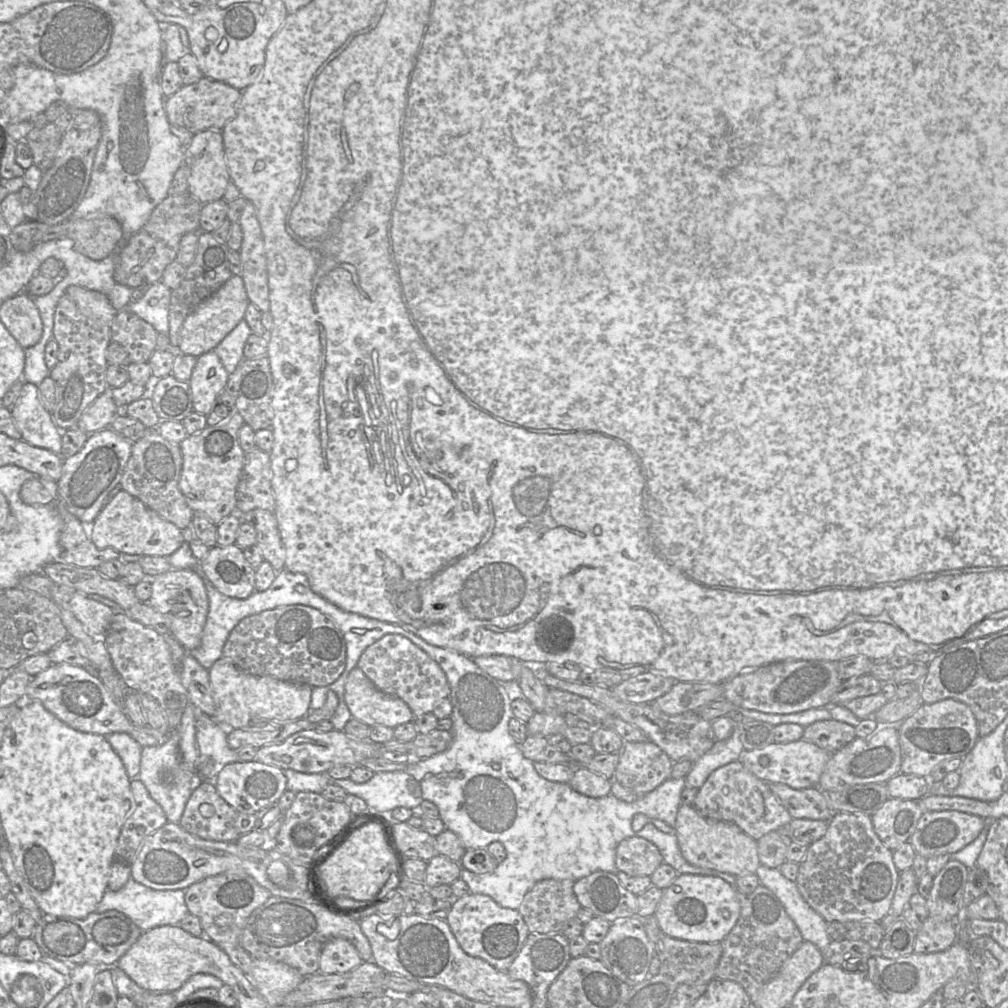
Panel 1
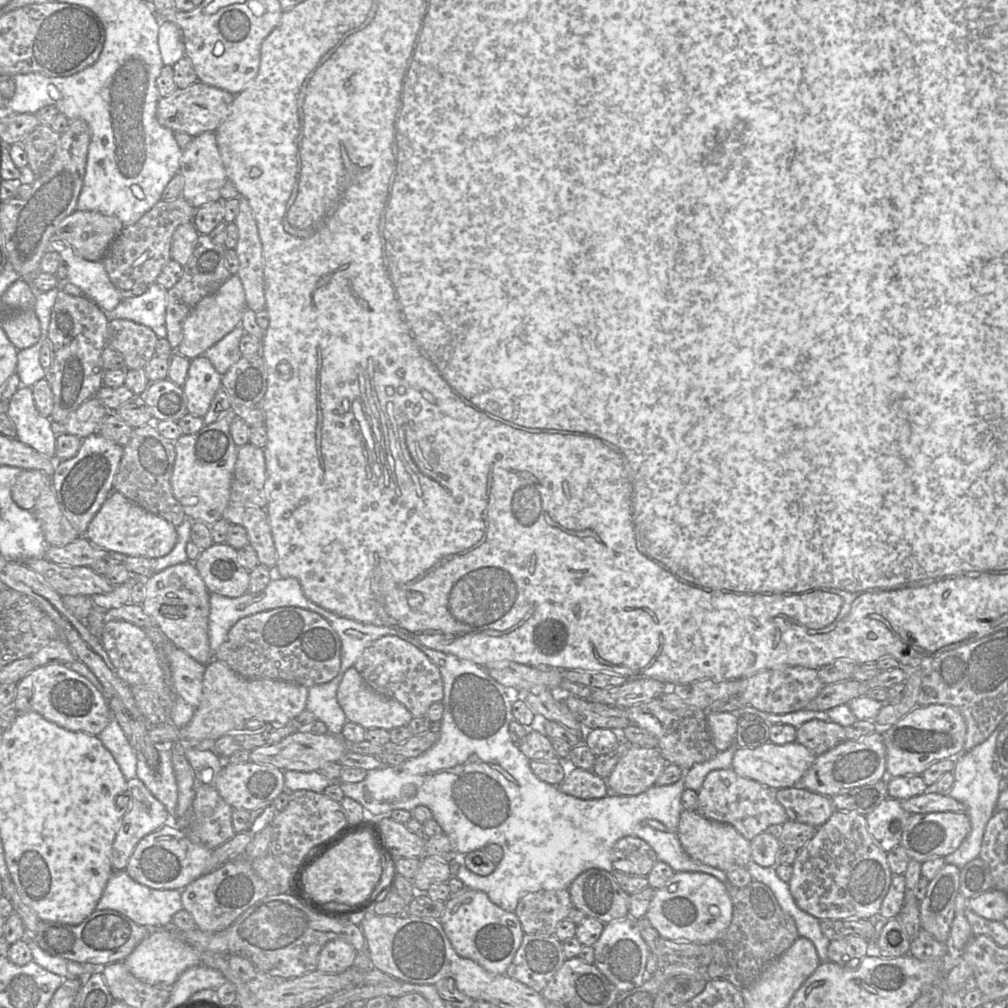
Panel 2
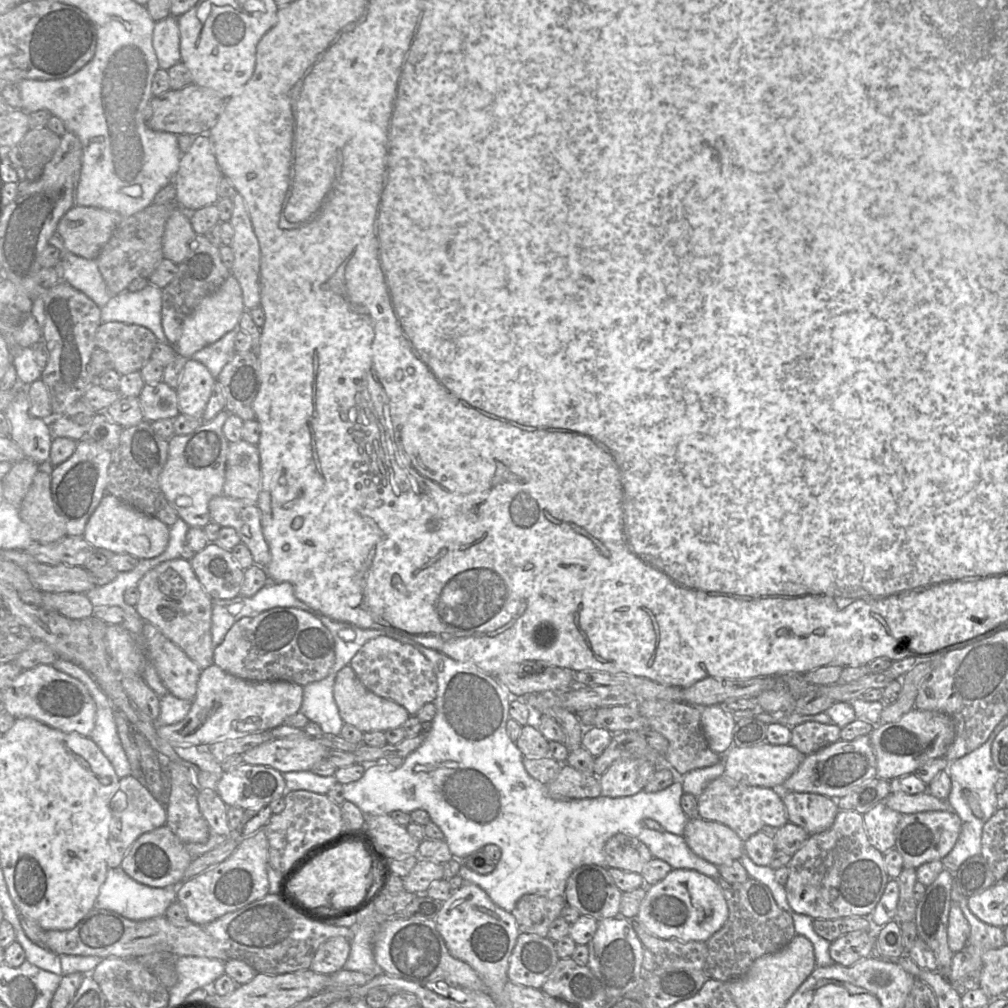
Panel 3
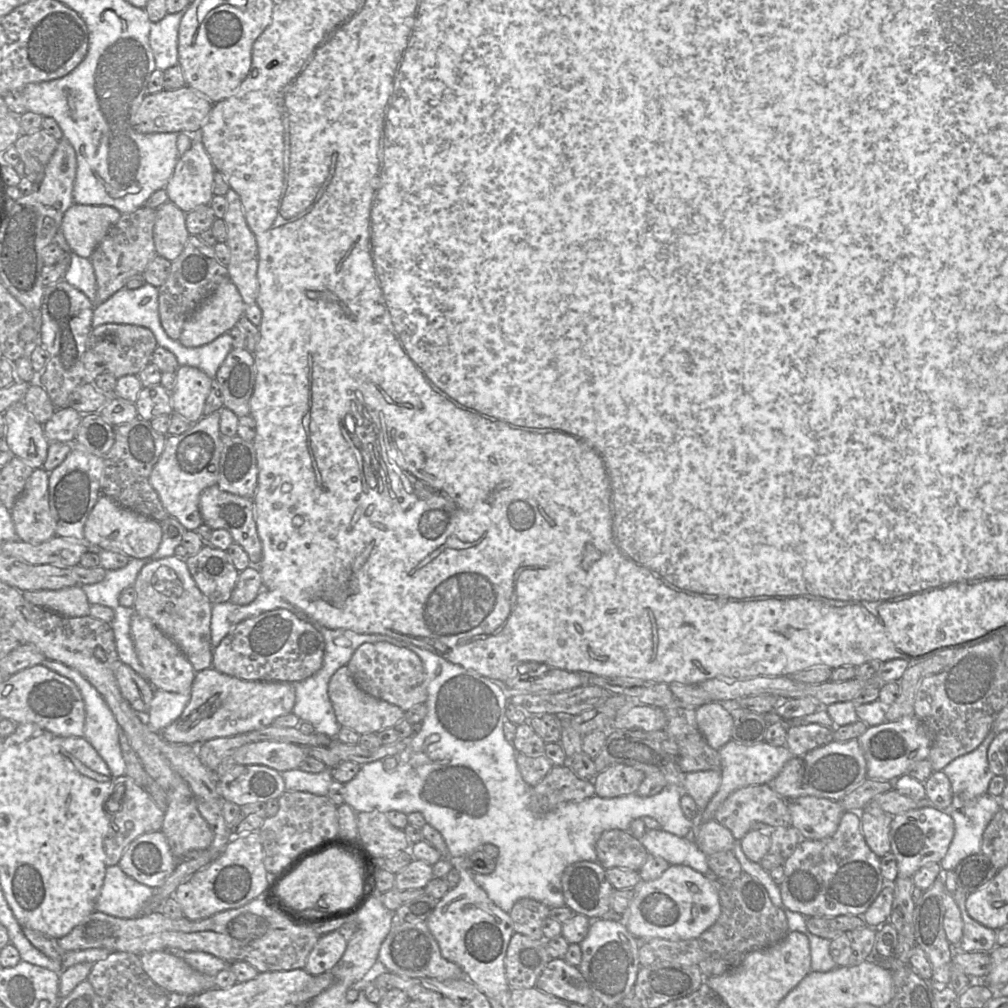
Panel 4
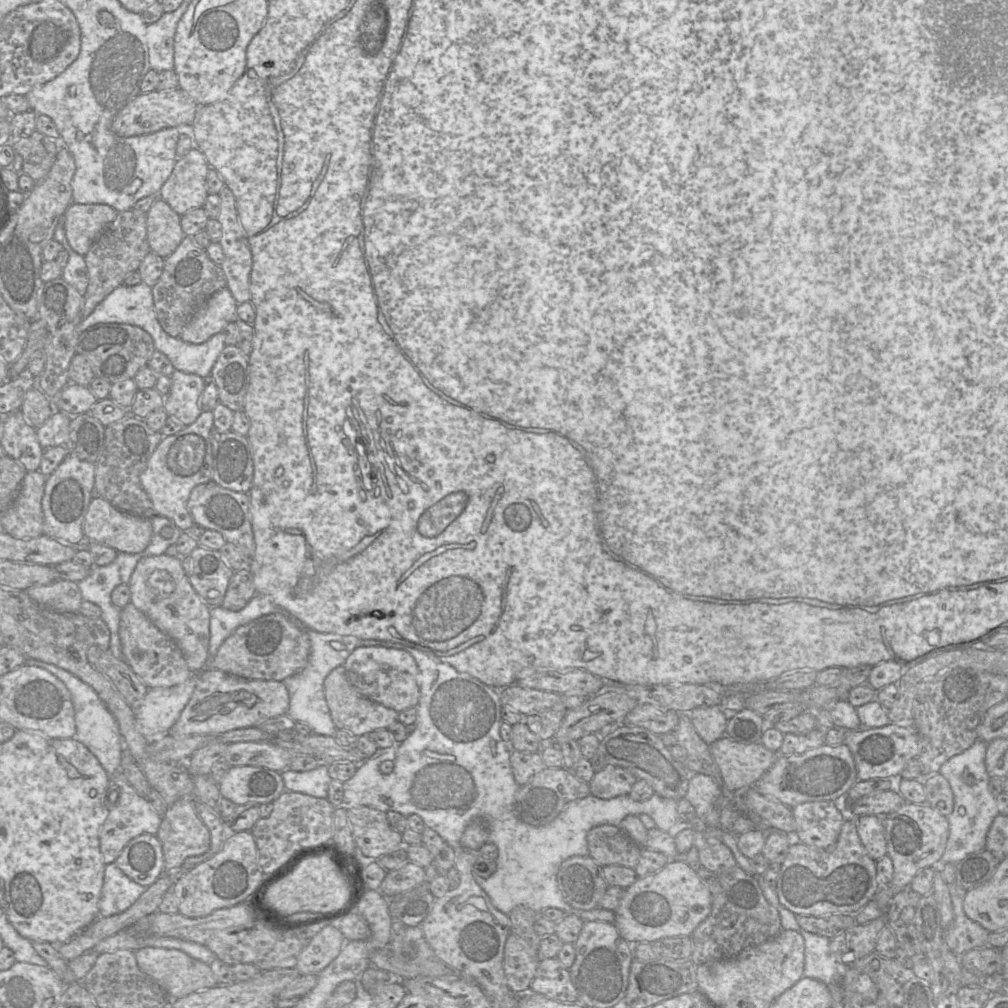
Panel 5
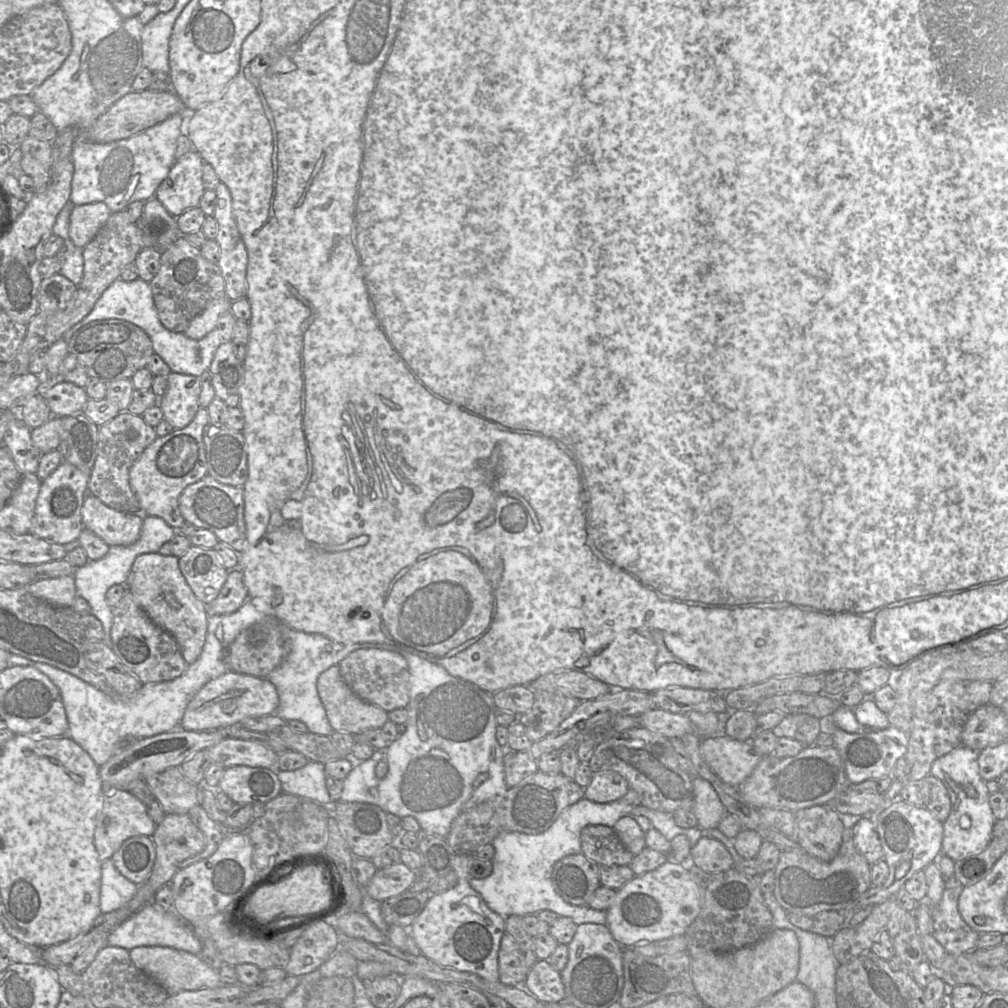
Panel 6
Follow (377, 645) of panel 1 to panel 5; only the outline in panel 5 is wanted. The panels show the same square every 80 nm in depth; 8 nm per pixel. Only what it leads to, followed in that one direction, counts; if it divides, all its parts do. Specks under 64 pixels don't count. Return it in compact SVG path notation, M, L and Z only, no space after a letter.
M363 646L356 648L343 666L351 684L366 698L397 712L418 705L419 669L410 653L382 646Z

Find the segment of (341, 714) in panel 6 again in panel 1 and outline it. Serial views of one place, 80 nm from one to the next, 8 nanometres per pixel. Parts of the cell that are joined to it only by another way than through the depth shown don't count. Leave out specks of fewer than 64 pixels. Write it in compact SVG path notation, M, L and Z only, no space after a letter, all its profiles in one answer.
M354 667L345 685L345 702L352 718L368 725L395 728L414 720L409 706L399 697L380 691L359 667Z

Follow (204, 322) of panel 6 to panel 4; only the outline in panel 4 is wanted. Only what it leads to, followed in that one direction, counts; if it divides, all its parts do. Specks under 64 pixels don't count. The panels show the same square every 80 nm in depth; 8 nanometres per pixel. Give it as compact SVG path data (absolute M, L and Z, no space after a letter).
M231 280L222 283L185 321L179 342L199 347L215 340L234 327L246 305Z

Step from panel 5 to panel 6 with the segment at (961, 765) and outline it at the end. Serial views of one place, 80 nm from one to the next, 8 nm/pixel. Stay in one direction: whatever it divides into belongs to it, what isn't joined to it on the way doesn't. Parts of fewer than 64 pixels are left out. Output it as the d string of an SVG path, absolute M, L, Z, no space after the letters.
M959 746L948 754L936 759L930 774L941 780L948 789L952 810L943 823L943 841L941 854L957 862L983 852L993 838L996 822L989 804L989 791L986 782L979 774L979 753L966 746Z

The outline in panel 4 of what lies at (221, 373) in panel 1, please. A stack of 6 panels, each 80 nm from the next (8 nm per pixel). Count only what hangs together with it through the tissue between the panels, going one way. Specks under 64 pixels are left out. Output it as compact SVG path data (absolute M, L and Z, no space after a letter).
M179 366L175 372L176 385L170 392L173 414L190 423L196 423L203 417L212 379L202 370L192 366Z

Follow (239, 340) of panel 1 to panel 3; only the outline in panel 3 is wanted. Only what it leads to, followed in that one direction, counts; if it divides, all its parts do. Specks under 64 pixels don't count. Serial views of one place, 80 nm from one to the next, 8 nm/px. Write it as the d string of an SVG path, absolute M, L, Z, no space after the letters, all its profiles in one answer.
M238 329L227 332L216 342L194 353L189 359L204 364L211 375L217 379L223 367L236 353L234 341L237 330Z

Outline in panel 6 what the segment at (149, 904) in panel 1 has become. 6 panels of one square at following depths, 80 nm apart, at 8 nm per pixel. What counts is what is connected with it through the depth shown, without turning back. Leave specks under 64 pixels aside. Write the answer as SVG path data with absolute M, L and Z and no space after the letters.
M111 859L101 862L101 913L110 913L124 907L135 895L138 886L124 877Z

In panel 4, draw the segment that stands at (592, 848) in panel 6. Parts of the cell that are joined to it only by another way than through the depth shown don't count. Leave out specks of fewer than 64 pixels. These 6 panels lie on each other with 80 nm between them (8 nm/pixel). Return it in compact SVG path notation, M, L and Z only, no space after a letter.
M612 829L604 831L596 842L598 863L605 869L619 867L639 871L648 852L629 831Z

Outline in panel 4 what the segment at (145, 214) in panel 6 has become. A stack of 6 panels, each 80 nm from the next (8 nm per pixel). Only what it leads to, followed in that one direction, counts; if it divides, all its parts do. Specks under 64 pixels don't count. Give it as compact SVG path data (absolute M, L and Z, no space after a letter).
M170 201L156 209L153 238L157 255L172 262L181 254L189 236L185 217L186 213Z

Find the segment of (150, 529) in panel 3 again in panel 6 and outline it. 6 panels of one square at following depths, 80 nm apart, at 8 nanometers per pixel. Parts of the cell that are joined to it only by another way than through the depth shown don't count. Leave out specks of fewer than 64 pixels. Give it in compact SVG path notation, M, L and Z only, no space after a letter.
M92 494L85 496L81 515L84 527L109 546L128 546L140 537L143 525L142 514L114 510Z

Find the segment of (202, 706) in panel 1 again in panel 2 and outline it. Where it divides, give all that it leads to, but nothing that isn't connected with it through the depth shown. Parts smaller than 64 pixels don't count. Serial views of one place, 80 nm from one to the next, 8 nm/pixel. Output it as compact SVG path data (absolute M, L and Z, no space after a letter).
M173 643L165 645L172 673L172 689L178 698L196 708L202 697L202 681L206 665L198 662Z

